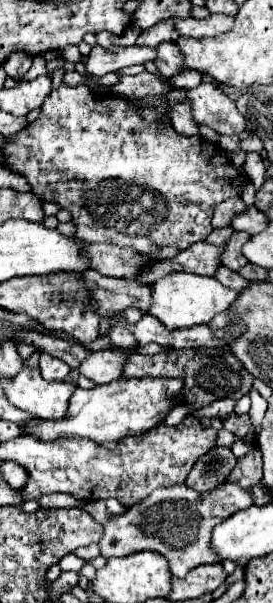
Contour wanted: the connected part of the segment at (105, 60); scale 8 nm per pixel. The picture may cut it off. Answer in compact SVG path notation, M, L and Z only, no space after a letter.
M95 45L89 53L87 73L93 77L103 77L111 71L119 71L129 65L145 65L147 61L155 61L157 49L131 45L131 47L99 47Z

